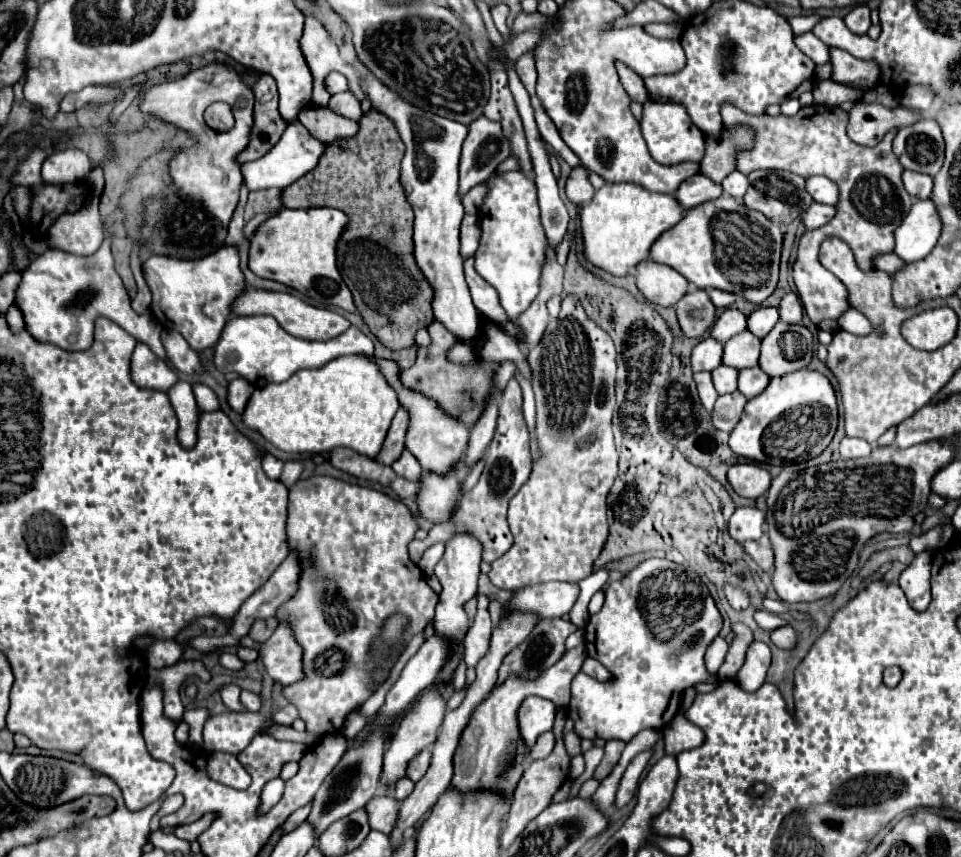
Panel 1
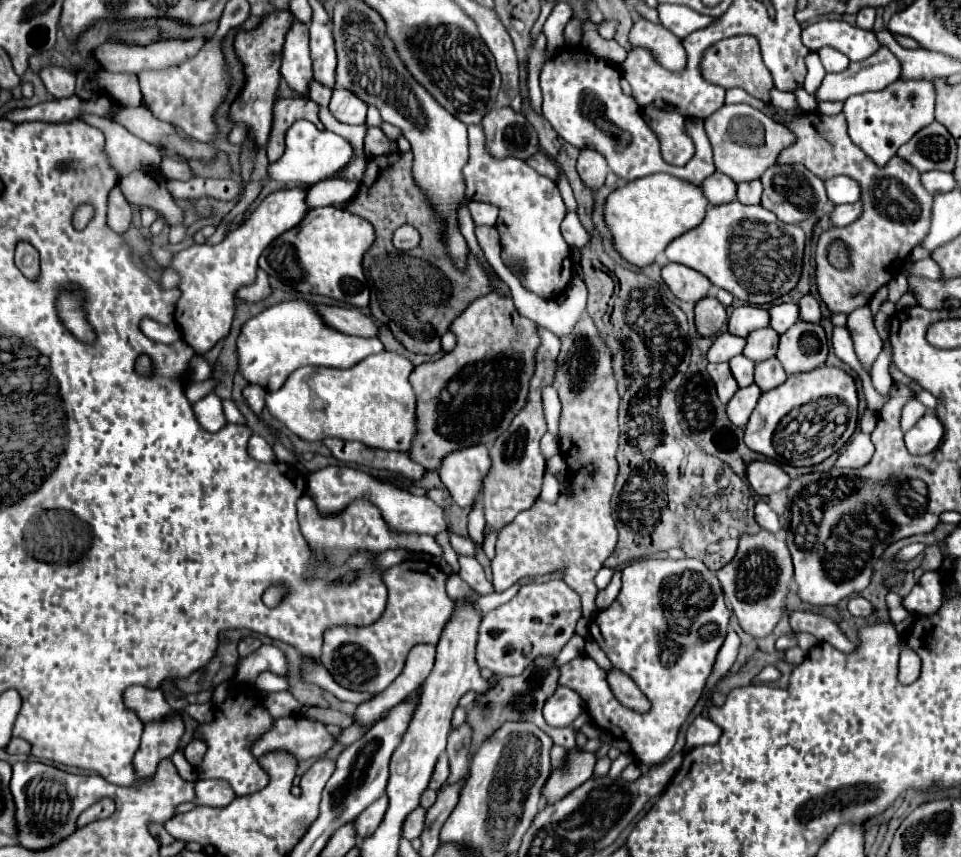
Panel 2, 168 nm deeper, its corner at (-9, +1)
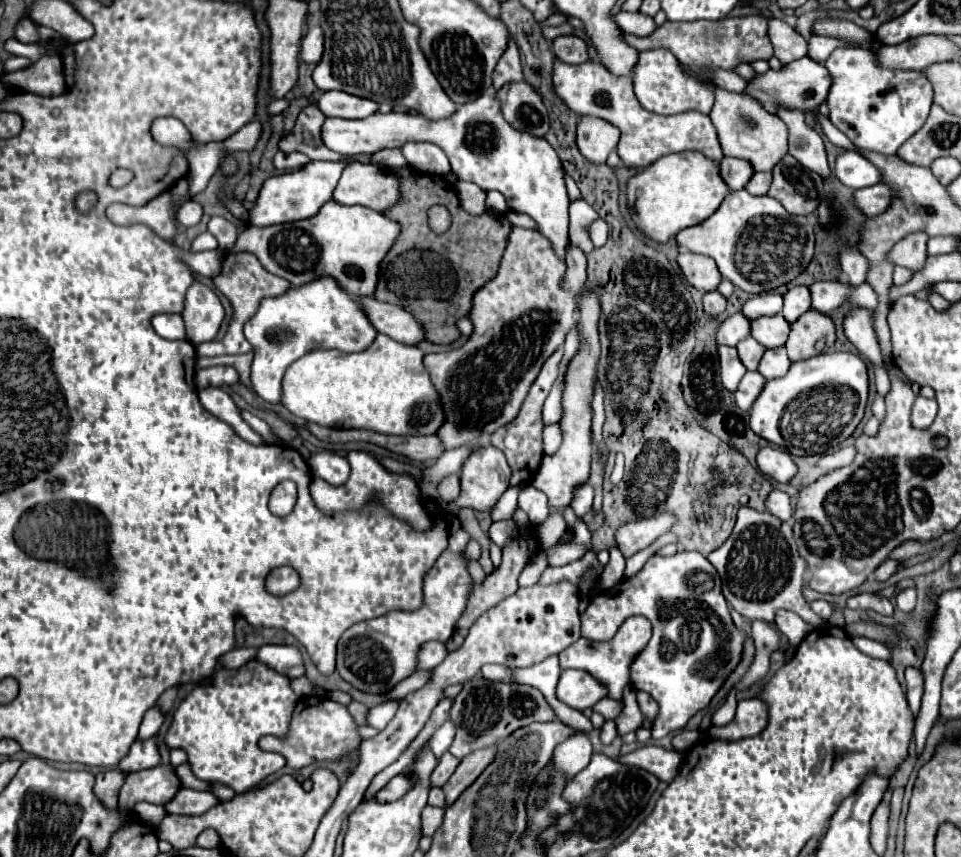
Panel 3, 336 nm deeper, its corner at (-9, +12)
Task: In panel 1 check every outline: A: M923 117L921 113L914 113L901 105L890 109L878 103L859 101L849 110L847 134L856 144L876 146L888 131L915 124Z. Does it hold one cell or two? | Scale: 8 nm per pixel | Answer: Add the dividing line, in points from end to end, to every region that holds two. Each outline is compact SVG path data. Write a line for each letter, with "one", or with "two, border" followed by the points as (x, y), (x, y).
A: one

